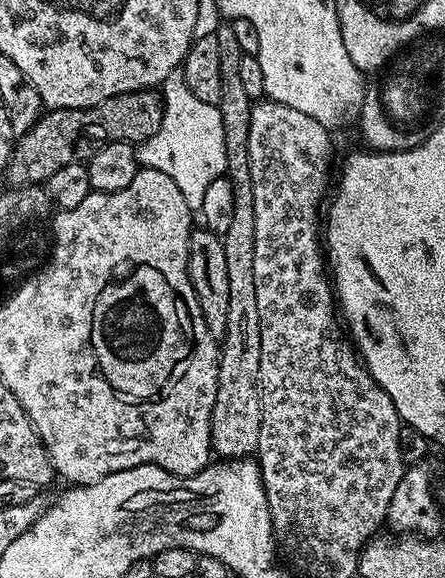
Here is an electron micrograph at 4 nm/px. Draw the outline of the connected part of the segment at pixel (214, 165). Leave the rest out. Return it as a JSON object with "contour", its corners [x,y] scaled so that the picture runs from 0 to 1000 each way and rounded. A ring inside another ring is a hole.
{"contour":[[[382,131],[366,144],[371,192],[357,228],[315,247],[308,277],[319,289],[375,298],[411,332],[425,362],[449,365],[465,324],[508,299],[501,213],[488,183],[465,180],[420,152],[413,133]]]}

